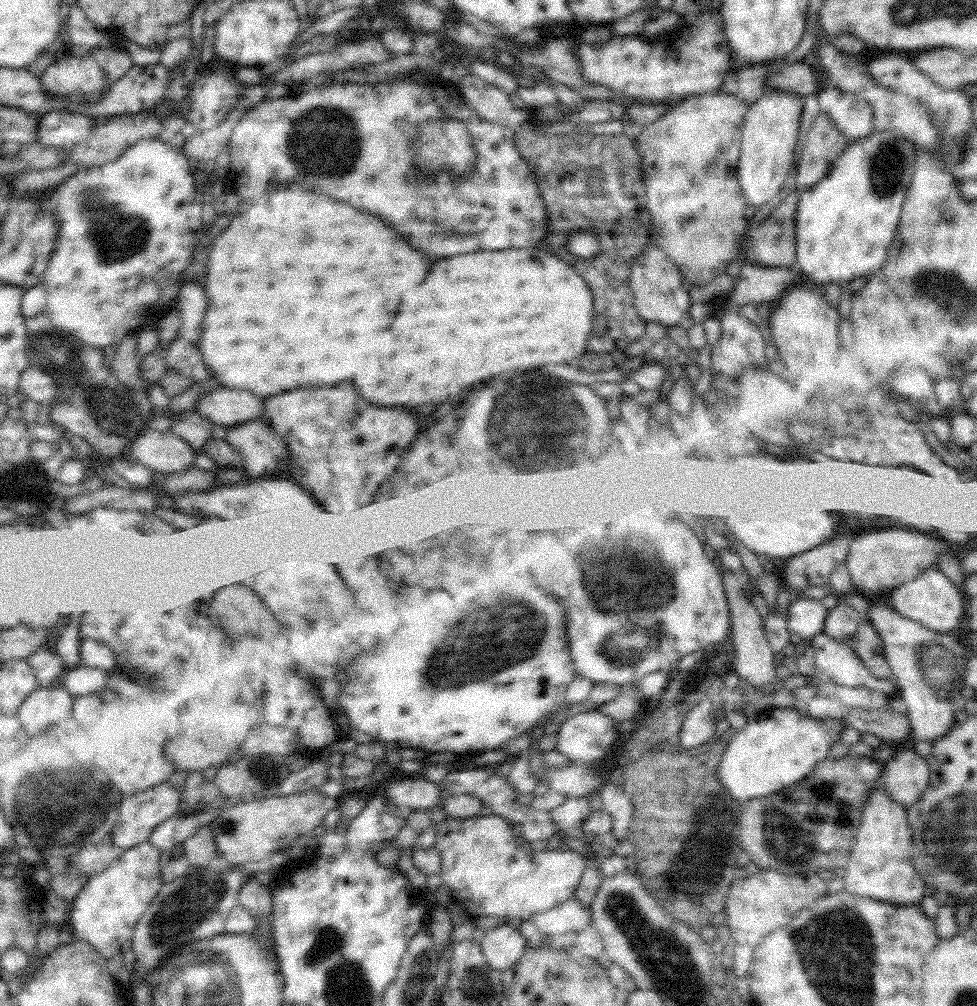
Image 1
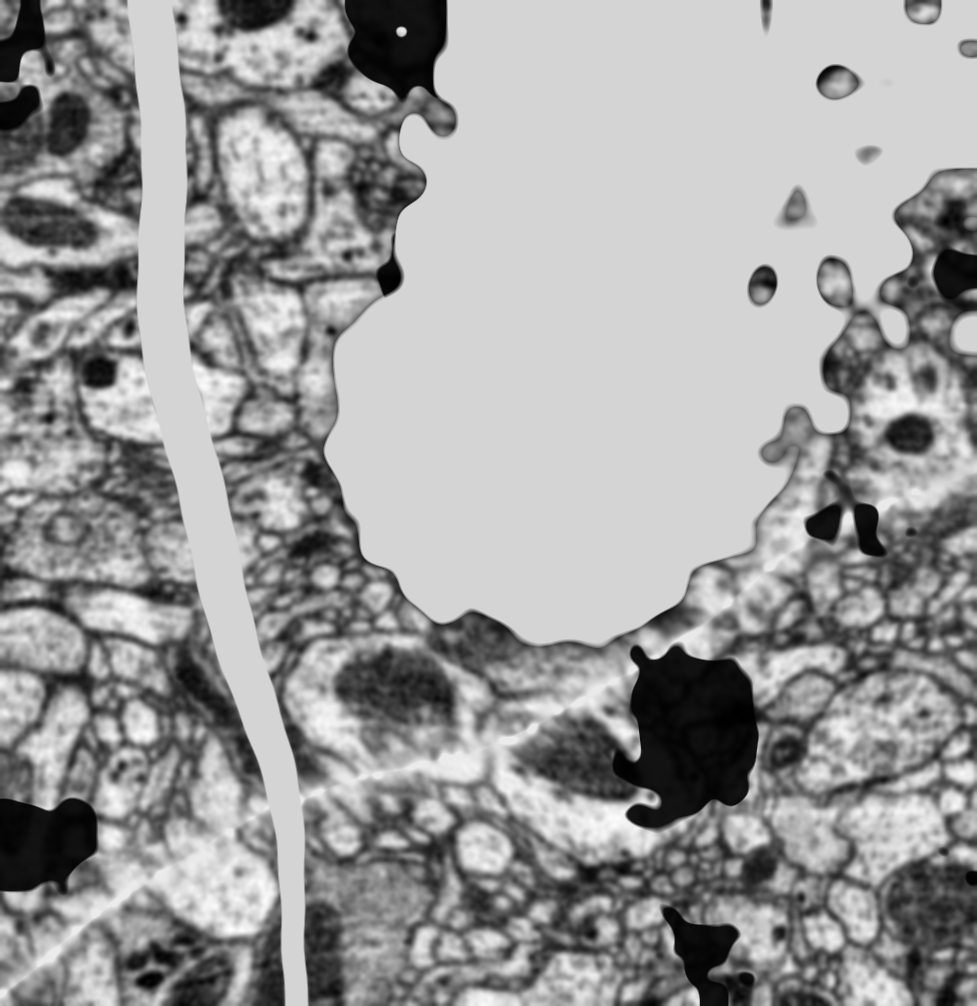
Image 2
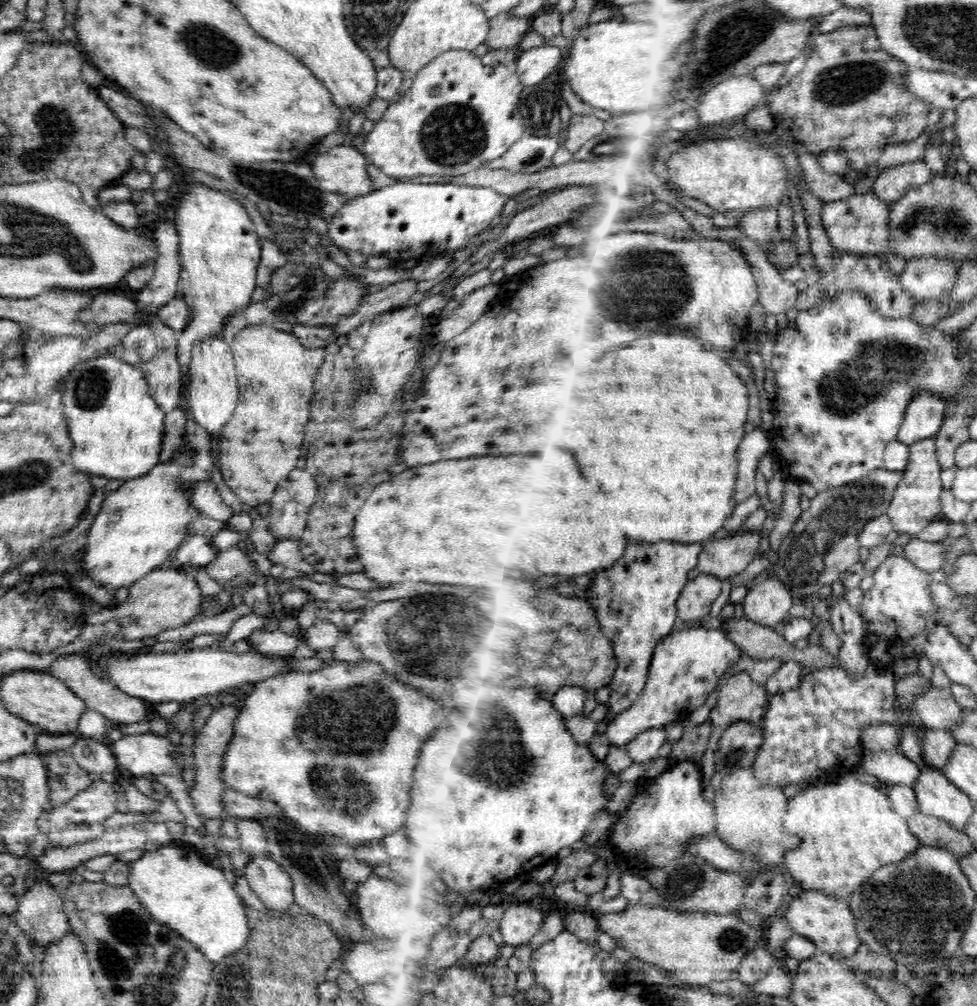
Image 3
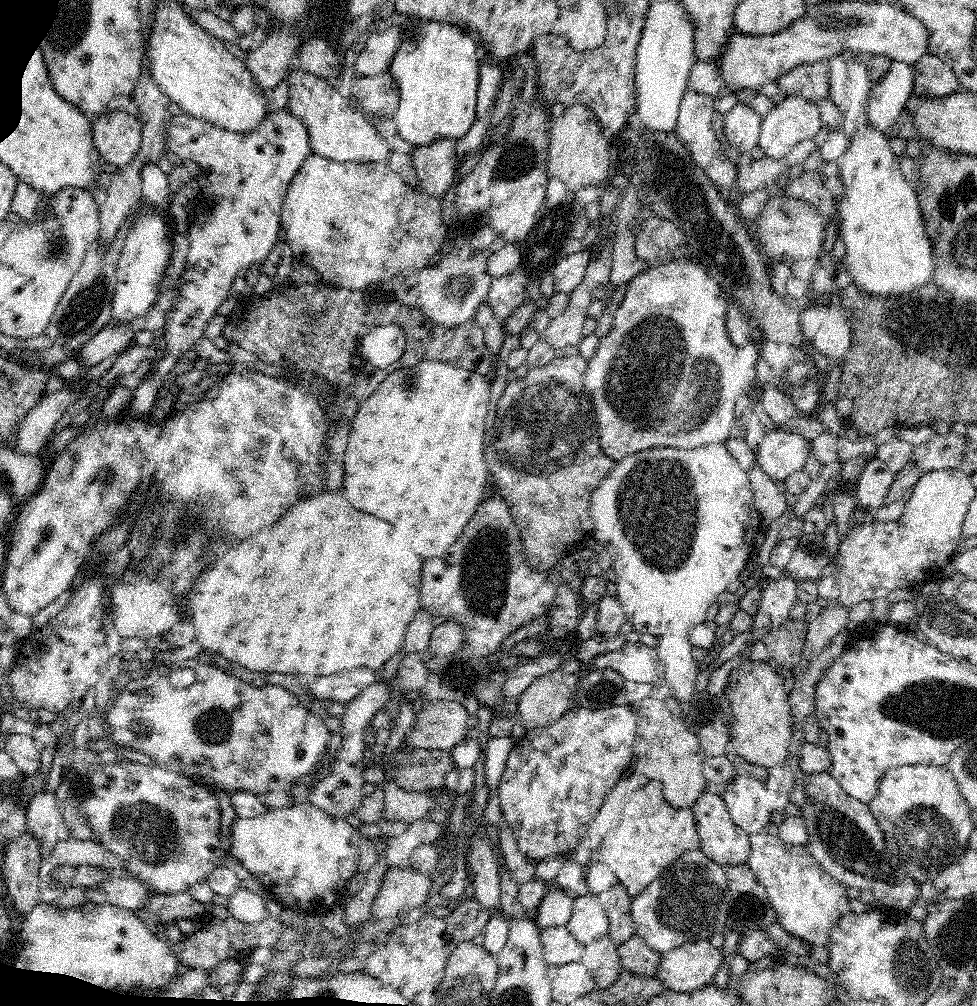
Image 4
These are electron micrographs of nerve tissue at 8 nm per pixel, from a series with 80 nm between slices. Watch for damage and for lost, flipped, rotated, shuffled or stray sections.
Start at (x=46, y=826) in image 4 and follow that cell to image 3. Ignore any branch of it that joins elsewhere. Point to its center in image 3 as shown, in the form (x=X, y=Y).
(x=922, y=278)

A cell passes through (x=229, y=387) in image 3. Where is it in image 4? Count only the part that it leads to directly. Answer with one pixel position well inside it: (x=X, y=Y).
(x=337, y=132)

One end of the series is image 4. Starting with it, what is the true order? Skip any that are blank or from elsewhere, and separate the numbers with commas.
4, 2, 1, 3

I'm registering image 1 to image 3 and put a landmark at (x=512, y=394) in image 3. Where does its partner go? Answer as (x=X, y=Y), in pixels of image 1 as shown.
(x=452, y=202)

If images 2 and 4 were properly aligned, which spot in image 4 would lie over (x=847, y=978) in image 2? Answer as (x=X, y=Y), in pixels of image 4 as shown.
(x=785, y=848)

